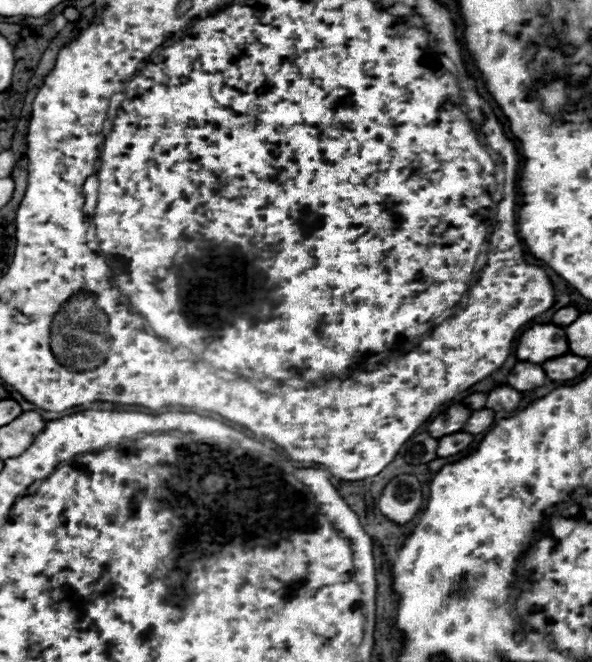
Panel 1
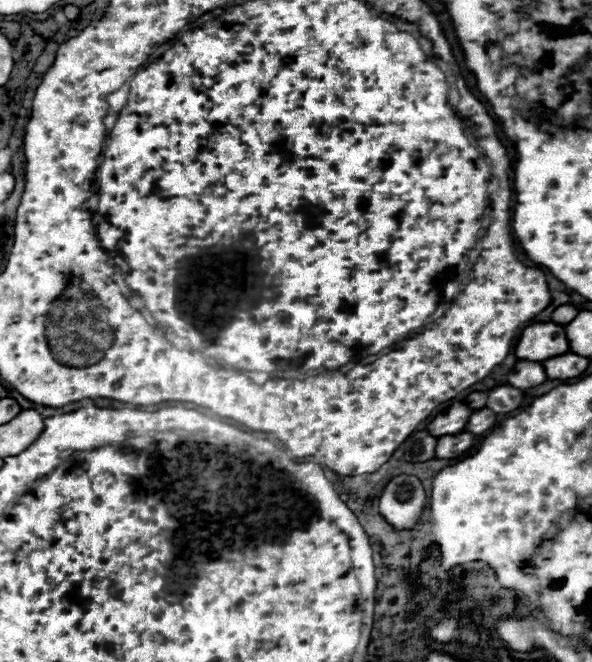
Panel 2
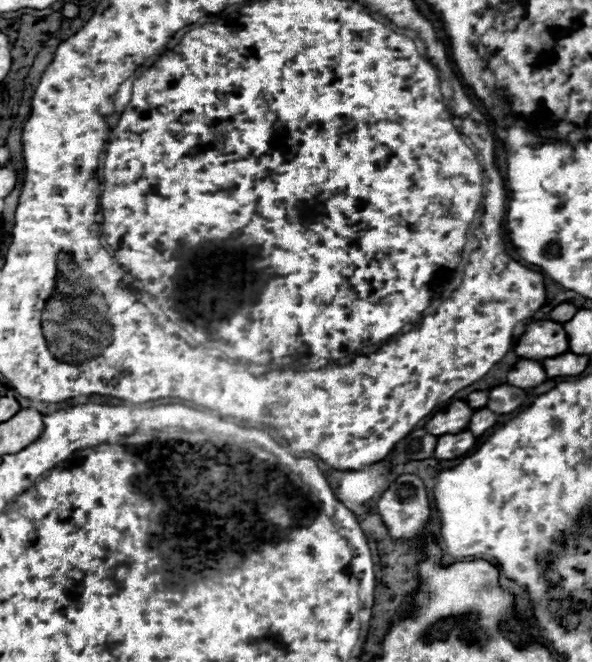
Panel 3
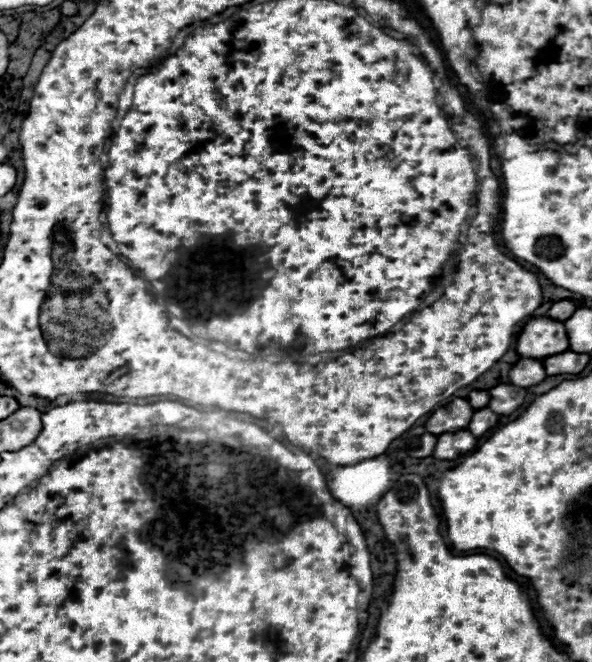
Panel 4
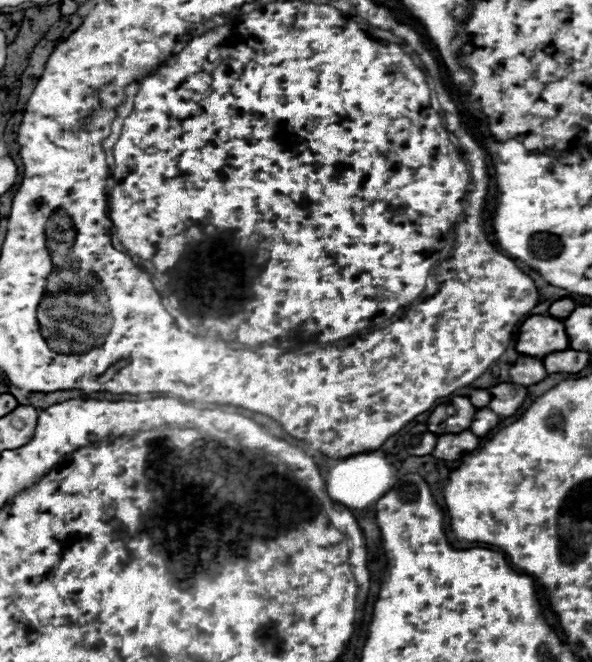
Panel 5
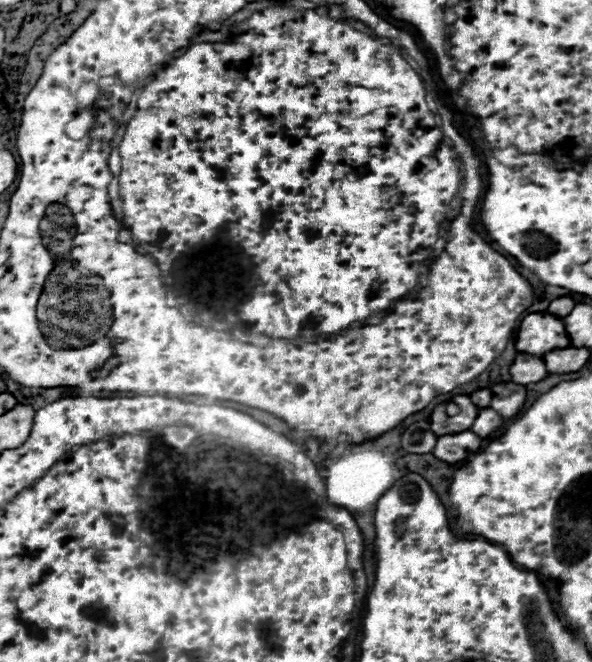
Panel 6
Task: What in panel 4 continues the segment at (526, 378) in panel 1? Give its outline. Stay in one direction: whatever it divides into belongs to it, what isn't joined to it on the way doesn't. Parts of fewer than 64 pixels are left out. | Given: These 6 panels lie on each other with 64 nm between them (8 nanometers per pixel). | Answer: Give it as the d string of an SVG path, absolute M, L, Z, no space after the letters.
M520 358L514 368L510 370L510 384L520 386L520 388L528 388L528 386L536 386L546 378L544 366L540 360L534 358Z

